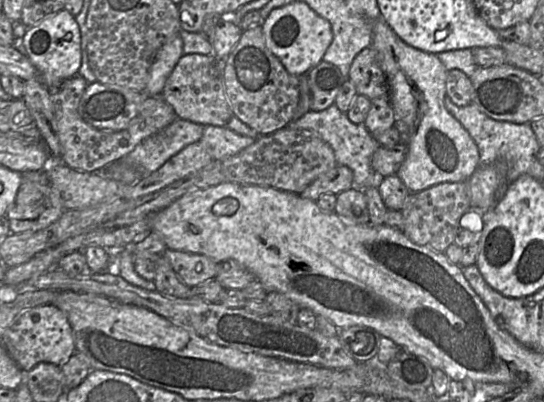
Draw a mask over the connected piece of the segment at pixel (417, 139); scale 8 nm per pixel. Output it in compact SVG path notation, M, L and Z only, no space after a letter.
M382 18L373 24L371 45L377 52L381 68L389 85L389 101L395 112L395 119L401 119L407 125L407 156L396 173L397 176L411 193L440 183L467 181L479 166L479 150L468 131L445 107L448 70L435 54L407 45Z

